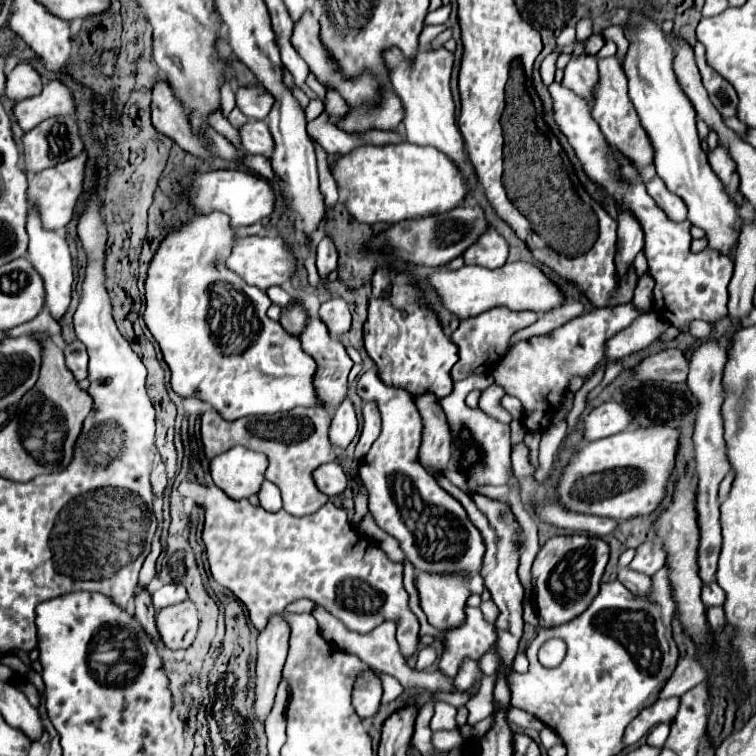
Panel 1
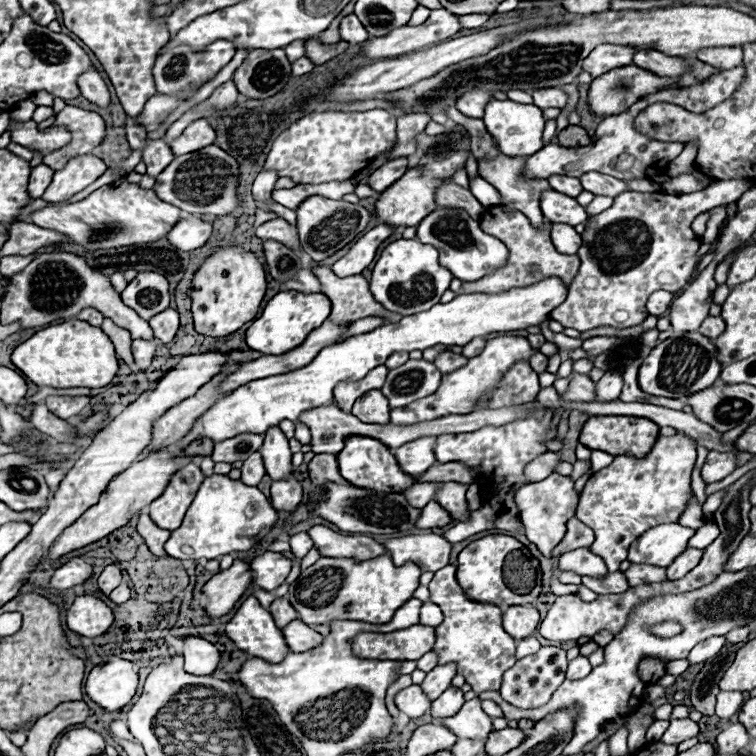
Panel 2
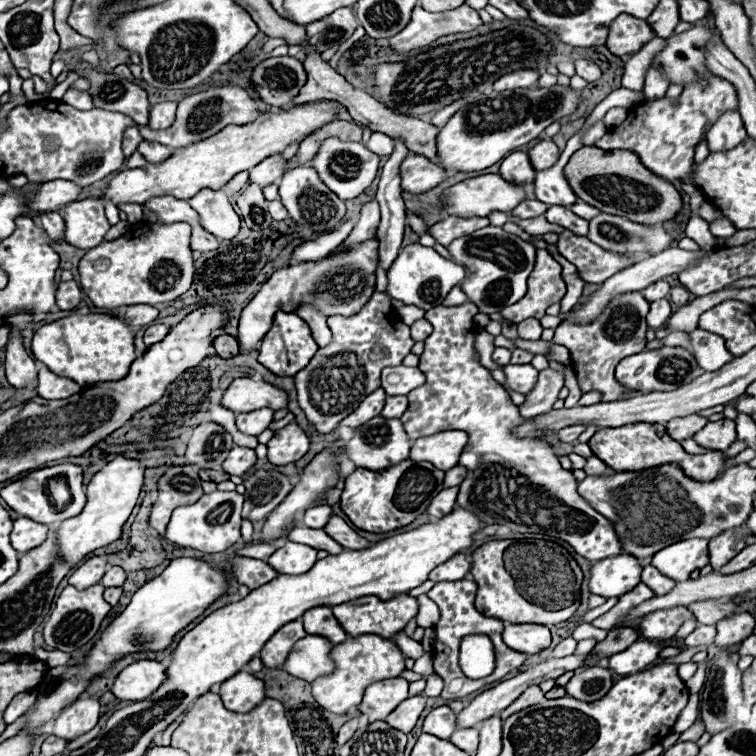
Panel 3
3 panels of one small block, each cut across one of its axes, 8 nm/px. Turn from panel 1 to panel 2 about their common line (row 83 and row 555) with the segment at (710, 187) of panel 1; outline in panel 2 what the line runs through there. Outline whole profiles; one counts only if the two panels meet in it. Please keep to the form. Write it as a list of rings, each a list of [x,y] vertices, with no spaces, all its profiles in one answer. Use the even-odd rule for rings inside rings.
[[[660,524],[638,536],[628,550],[628,560],[634,564],[670,566],[682,550],[688,548],[688,540],[694,536],[692,528],[674,524]]]

